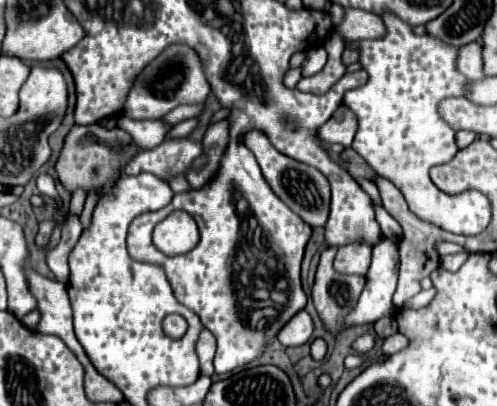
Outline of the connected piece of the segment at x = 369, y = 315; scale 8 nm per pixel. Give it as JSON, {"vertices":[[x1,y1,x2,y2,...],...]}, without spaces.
{"vertices":[[389,239,375,245,371,267,367,273,367,285,355,309,345,317,347,325,375,323,377,319,391,317,395,313,391,297,397,287,397,269,399,269,397,245]]}

